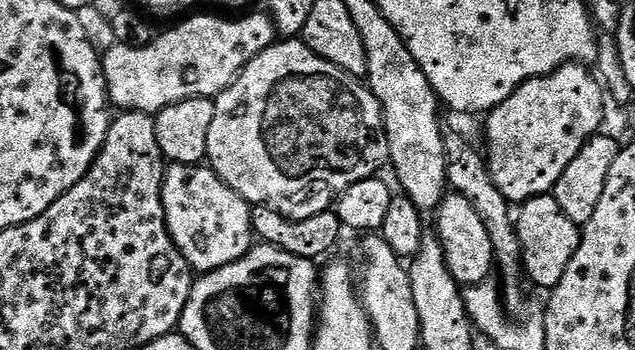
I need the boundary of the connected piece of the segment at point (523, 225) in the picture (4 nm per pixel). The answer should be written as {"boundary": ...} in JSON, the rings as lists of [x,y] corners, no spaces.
{"boundary":[[[553,195],[536,196],[520,205],[515,216],[517,237],[521,243],[521,263],[530,281],[533,280],[544,290],[552,290],[563,278],[571,258],[575,258],[575,250],[579,250],[581,228],[563,214],[563,206]]]}

